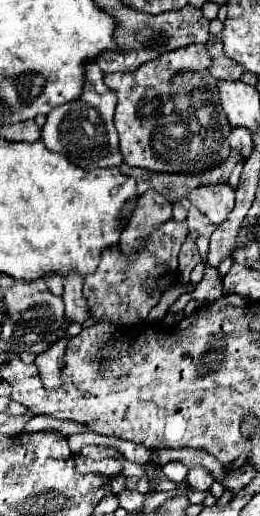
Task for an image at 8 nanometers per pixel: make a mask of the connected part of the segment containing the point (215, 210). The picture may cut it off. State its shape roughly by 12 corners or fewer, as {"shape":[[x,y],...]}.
{"shape":[[229,183],[199,187],[189,201],[217,227],[235,205]]}

